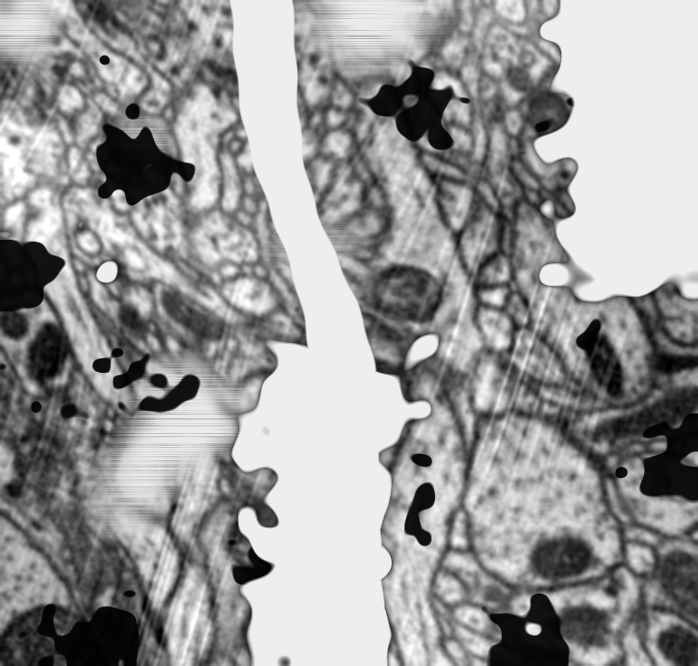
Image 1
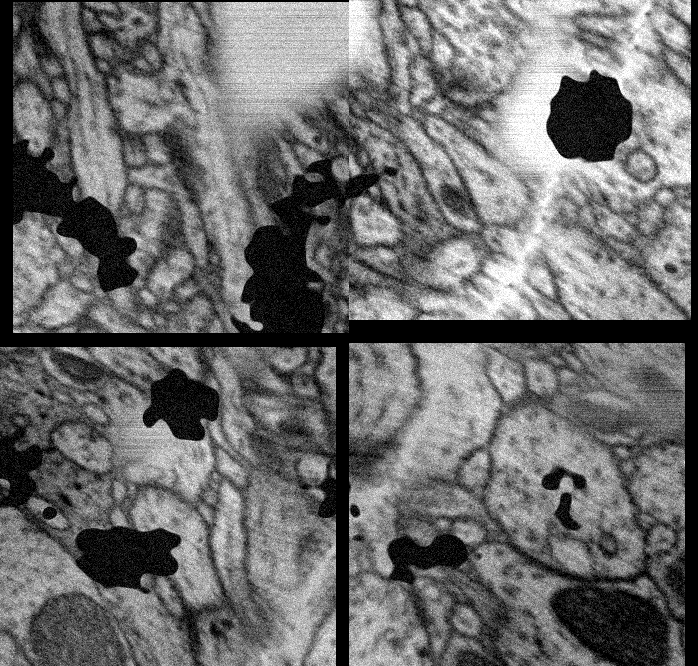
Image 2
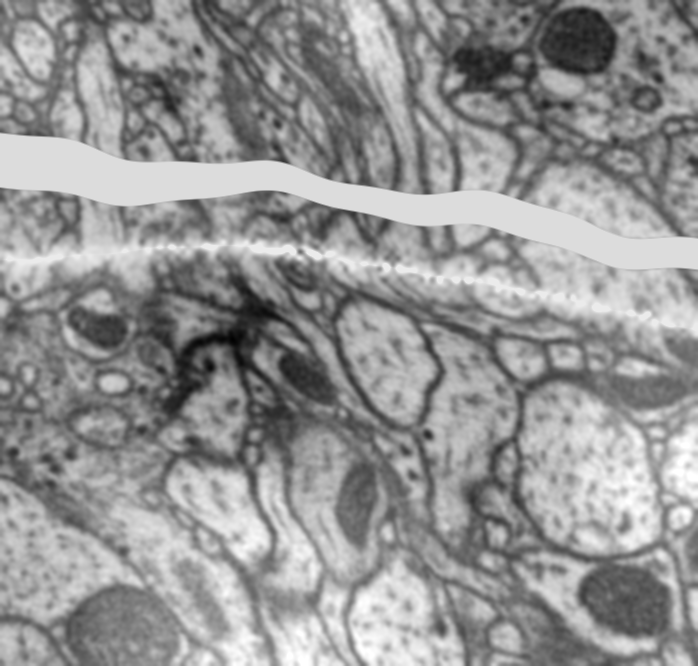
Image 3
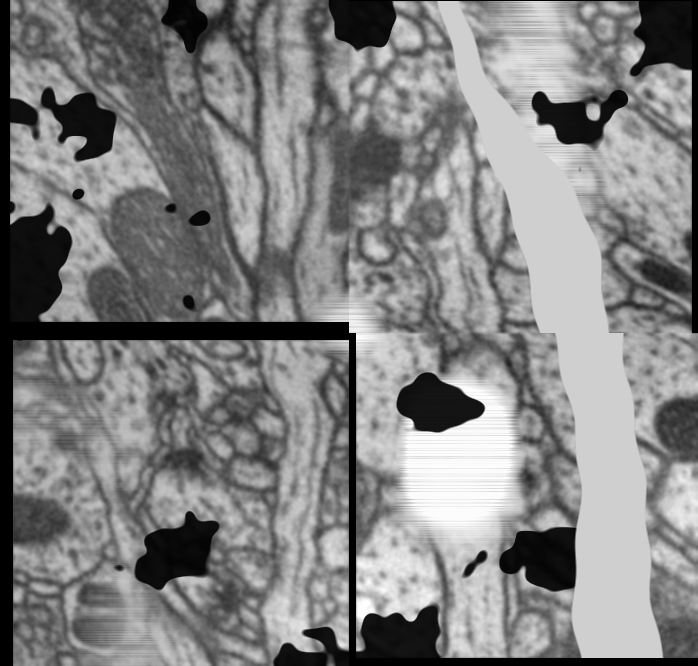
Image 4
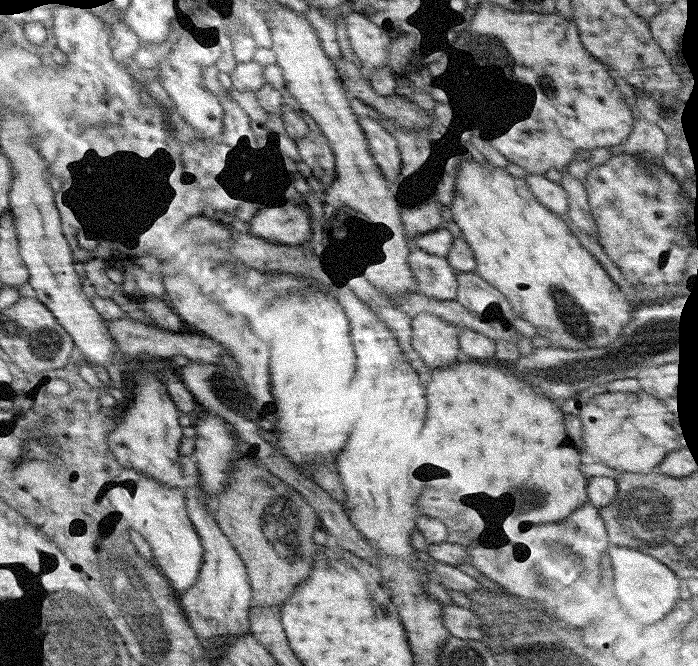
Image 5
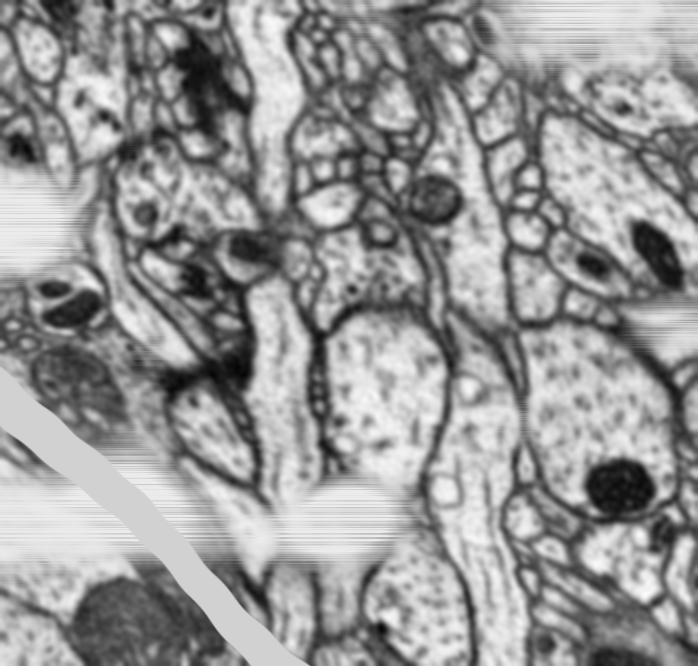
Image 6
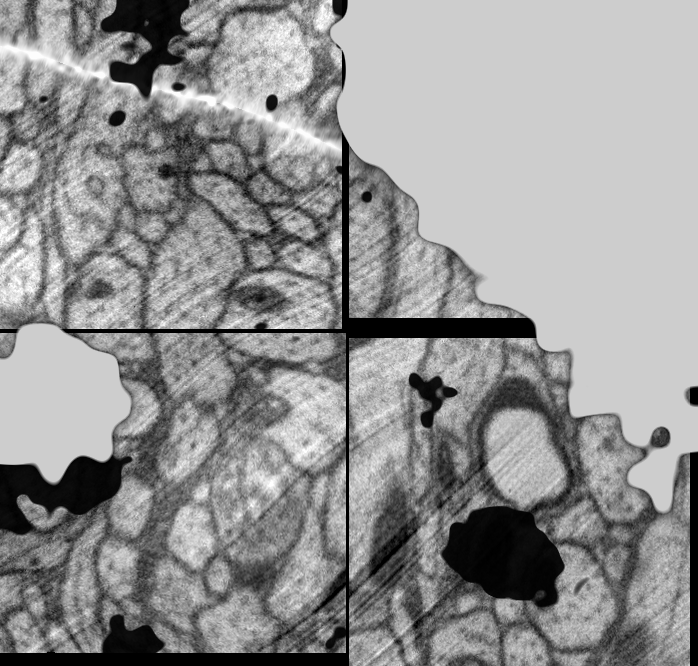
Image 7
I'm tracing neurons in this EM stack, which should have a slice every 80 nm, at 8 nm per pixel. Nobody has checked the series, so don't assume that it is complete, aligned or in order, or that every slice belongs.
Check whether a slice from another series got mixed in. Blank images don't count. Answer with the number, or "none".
7

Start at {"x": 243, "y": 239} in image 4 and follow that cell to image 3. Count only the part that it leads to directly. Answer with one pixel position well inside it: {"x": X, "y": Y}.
{"x": 218, "y": 495}

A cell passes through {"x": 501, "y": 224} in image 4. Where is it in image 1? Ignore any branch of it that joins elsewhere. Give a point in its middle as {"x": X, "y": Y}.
{"x": 480, "y": 242}

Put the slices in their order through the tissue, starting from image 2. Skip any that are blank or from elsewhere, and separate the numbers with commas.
2, 3, 5, 1, 6, 4

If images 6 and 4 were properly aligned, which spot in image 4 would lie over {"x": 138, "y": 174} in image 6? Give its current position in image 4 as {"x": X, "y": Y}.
{"x": 173, "y": 485}

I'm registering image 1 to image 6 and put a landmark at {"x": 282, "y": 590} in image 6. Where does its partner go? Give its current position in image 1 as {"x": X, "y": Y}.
{"x": 178, "y": 632}

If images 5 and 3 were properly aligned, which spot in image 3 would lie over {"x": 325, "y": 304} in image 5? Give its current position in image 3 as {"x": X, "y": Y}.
{"x": 398, "y": 323}

